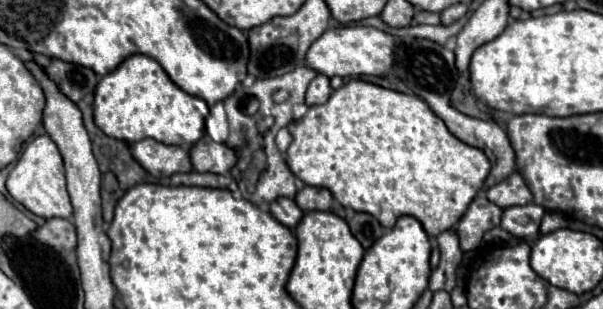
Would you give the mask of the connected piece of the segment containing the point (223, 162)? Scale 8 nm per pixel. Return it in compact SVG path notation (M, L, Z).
M204 135L190 147L190 161L192 169L198 173L210 171L226 175L236 165L236 153L228 145L214 143L208 135Z

